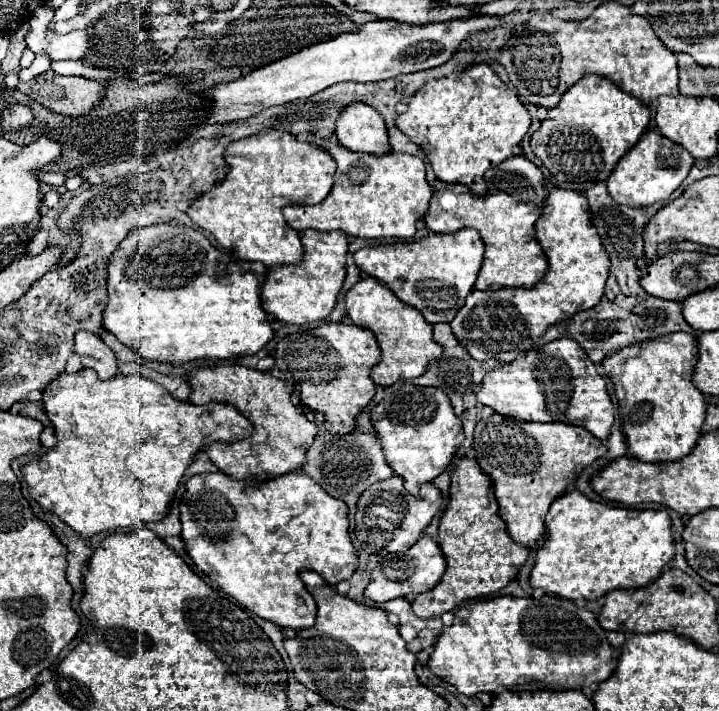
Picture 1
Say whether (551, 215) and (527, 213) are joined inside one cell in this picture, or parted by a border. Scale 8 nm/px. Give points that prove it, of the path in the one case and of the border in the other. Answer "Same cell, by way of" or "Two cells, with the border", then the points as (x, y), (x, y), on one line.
Two cells, with the border (502, 289), (509, 287), (533, 288), (548, 273), (548, 261), (542, 246), (536, 240), (535, 225), (553, 188)

